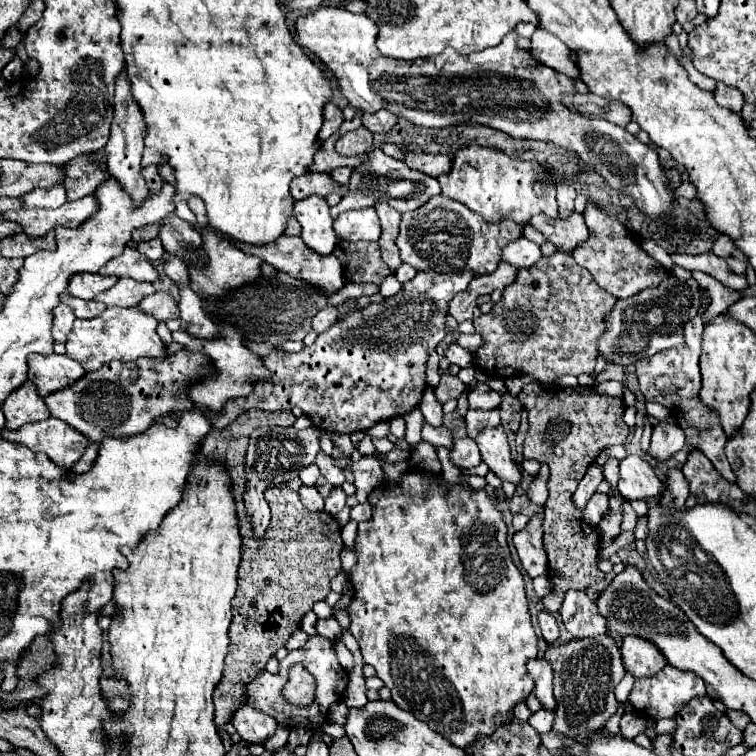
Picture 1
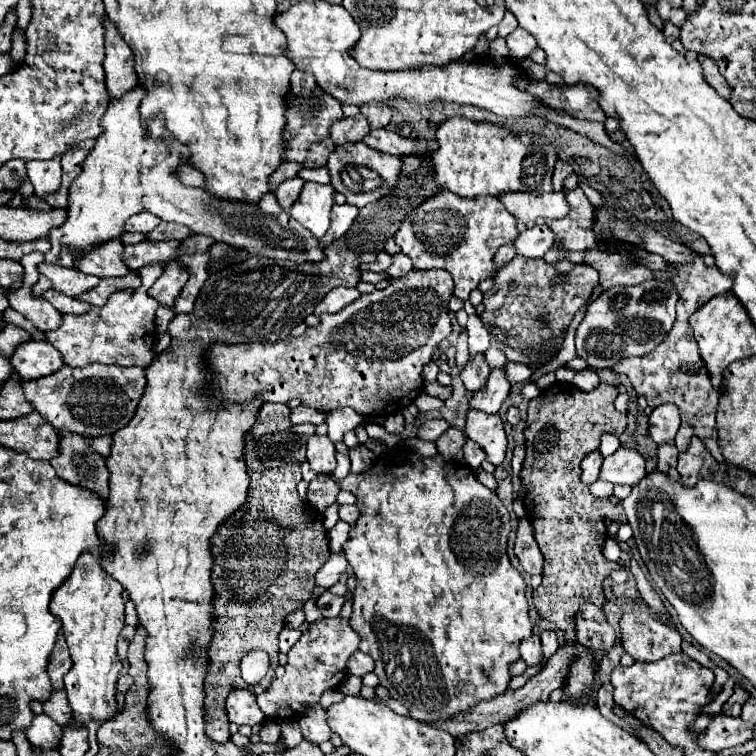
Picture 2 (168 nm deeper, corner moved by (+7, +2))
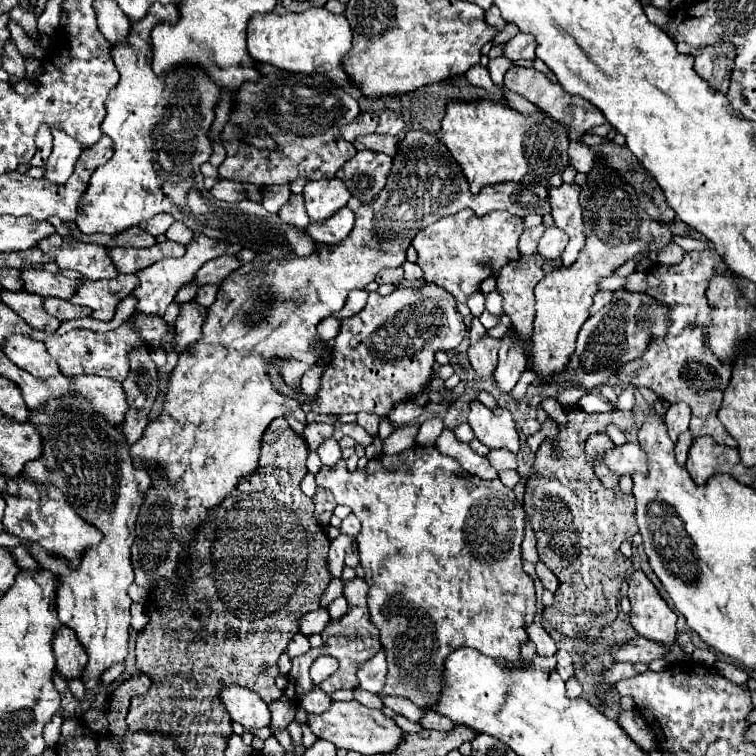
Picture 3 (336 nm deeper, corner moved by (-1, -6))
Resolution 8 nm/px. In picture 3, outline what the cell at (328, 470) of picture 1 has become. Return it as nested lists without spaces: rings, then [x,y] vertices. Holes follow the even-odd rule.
[[[327,438],[319,448],[317,448],[317,454],[321,458],[321,462],[325,466],[331,466],[331,464],[337,464],[337,460],[341,458],[341,448],[337,444],[335,438]]]

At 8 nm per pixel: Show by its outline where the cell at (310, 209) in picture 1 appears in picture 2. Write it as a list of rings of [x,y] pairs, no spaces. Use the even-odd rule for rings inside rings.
[[[307,182],[301,196],[291,206],[291,216],[305,226],[315,238],[321,238],[329,230],[329,212],[333,206],[333,188],[327,184]]]

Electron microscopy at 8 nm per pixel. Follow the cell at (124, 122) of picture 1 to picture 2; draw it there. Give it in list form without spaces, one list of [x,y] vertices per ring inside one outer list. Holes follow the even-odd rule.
[[[107,20],[107,48],[105,48],[105,86],[111,100],[121,100],[135,88],[135,72],[131,64],[131,50],[115,32],[115,26]]]

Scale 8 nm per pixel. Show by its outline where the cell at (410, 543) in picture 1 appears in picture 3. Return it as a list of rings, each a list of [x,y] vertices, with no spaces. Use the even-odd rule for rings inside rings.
[[[435,446],[417,450],[411,448],[403,454],[379,454],[377,458],[369,460],[369,464],[361,470],[349,472],[345,468],[345,460],[341,458],[335,466],[321,466],[321,470],[315,474],[317,484],[327,488],[337,504],[349,506],[351,512],[361,520],[361,532],[355,538],[361,550],[361,566],[365,570],[365,580],[369,584],[369,612],[371,612],[371,622],[379,628],[381,632],[381,644],[383,650],[387,652],[387,662],[389,662],[389,672],[387,672],[387,684],[381,690],[381,696],[403,696],[413,700],[419,708],[433,708],[435,700],[439,698],[439,692],[443,690],[441,686],[441,676],[443,676],[443,660],[461,646],[477,648],[481,654],[487,654],[491,658],[503,658],[503,660],[517,660],[521,644],[527,644],[527,632],[525,626],[533,622],[536,614],[536,591],[533,586],[531,576],[525,574],[521,566],[521,542],[523,542],[523,530],[525,530],[525,510],[521,500],[517,500],[515,492],[507,486],[501,484],[501,480],[481,480],[467,470],[461,468],[461,464],[451,458],[441,454]]]

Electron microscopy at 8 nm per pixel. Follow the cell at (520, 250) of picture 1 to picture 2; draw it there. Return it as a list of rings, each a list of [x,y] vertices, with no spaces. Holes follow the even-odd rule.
[[[531,226],[519,234],[519,238],[515,240],[515,250],[519,256],[543,258],[545,252],[553,246],[553,242],[555,234],[549,230],[549,226]]]

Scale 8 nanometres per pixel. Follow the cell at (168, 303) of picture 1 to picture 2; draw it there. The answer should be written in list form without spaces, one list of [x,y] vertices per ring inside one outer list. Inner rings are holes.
[[[171,262],[171,264],[167,264],[163,268],[163,274],[147,290],[147,294],[151,298],[155,298],[161,306],[167,306],[167,308],[173,310],[175,308],[175,300],[181,294],[185,282],[187,282],[187,272],[177,262]]]

